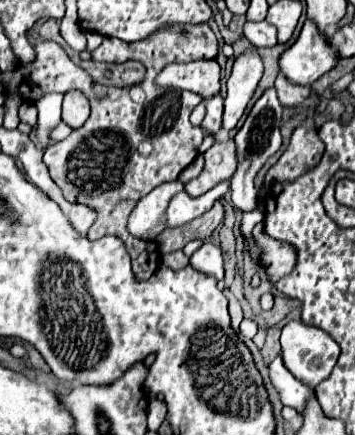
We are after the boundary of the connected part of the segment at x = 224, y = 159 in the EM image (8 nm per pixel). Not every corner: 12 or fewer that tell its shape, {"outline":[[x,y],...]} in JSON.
{"outline":[[233,139],[217,141],[204,154],[204,170],[184,190],[202,196],[236,170]]}

